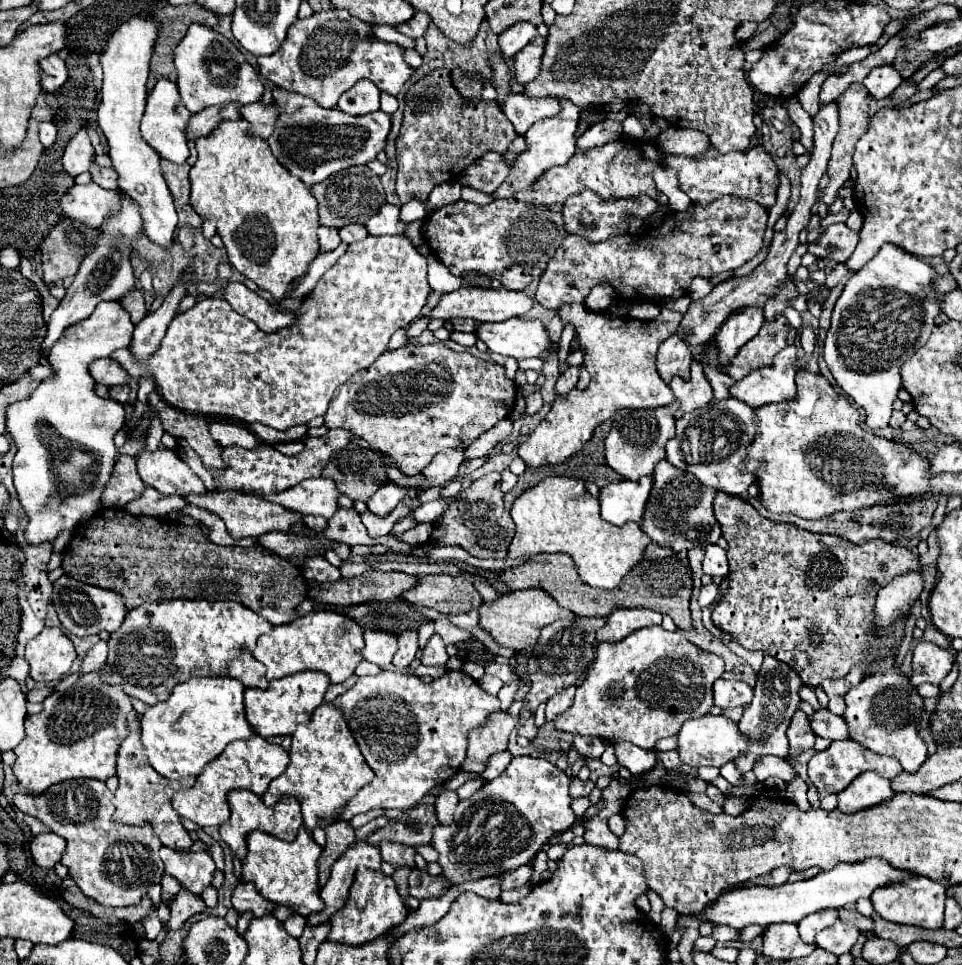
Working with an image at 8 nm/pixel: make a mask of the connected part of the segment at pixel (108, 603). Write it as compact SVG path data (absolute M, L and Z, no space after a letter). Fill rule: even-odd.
M62 576L54 582L52 604L58 612L62 626L76 636L90 636L90 634L98 634L102 630L114 632L122 626L122 622L128 614L124 598L118 592L96 588L96 586L90 586L90 584L84 584L84 582L76 582L76 580L66 578L66 576Z

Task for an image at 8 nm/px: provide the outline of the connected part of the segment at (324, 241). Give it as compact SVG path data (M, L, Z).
M320 226L318 228L318 238L320 238L320 252L330 252L330 250L340 246L340 236L338 236L336 228Z

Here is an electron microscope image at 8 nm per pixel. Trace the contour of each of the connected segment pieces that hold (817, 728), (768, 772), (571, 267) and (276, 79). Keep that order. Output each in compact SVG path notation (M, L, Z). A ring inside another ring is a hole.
M818 710L814 714L814 720L810 722L810 728L816 736L822 736L822 738L828 738L828 740L846 740L846 738L850 738L846 720L842 716L832 714L830 710Z
M764 756L760 758L760 762L756 760L752 772L756 774L756 780L760 784L770 776L778 776L784 782L790 782L794 778L794 768L788 764L786 758L778 758L778 756Z
M724 196L724 198L718 198L718 202L708 204L706 208L692 204L686 212L672 214L666 218L666 222L662 226L644 230L641 235L622 234L622 236L610 238L600 244L590 244L590 242L584 242L584 238L566 236L564 242L556 248L556 254L552 256L552 260L548 262L546 272L540 276L536 300L546 308L560 310L560 306L564 306L564 304L584 302L588 292L604 280L612 284L612 288L618 292L618 296L632 300L632 302L652 300L652 298L676 300L676 298L688 294L688 286L692 284L692 280L696 276L714 278L722 272L740 268L748 260L752 260L762 248L766 222L768 222L768 210L764 210L756 200Z
M348 10L316 12L312 18L296 20L288 28L288 36L284 40L284 46L280 46L280 50L276 54L268 56L268 58L258 58L258 70L274 86L284 88L288 92L296 92L296 94L308 96L308 98L316 100L320 106L324 106L324 108L336 108L338 98L362 78L372 80L382 92L388 92L388 94L396 96L402 90L402 86L408 80L408 76L414 72L404 62L402 48L398 44L386 44L386 42L380 42L378 38L374 38L370 26L366 22L350 16Z

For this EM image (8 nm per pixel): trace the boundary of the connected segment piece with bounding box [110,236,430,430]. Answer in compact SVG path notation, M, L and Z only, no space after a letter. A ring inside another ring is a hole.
M368 236L364 242L356 242L356 244L350 244L346 254L322 276L322 280L316 284L316 288L302 300L300 308L294 312L296 314L296 322L284 330L276 330L276 332L262 332L256 324L252 324L248 318L240 316L238 312L232 310L232 306L222 300L222 298L214 298L214 296L208 296L200 302L196 302L196 306L192 306L190 310L178 314L170 326L168 326L168 332L160 344L160 348L146 360L138 360L130 348L124 348L124 350L116 350L116 354L112 354L110 358L114 358L116 362L120 362L128 374L140 382L142 378L152 378L154 384L156 384L156 390L160 394L160 398L164 402L168 402L170 406L174 408L190 408L190 412L194 414L204 414L204 416L220 416L220 418L236 418L236 420L242 420L242 422L260 422L264 426L270 426L274 430L288 430L292 426L298 426L298 424L308 424L312 418L316 416L324 416L326 410L328 410L328 404L330 404L330 398L334 394L334 390L338 386L342 386L350 376L354 376L358 370L362 368L368 368L380 354L384 354L388 350L388 342L392 338L392 334L398 330L398 328L404 328L404 326L410 326L416 318L420 318L422 314L422 308L426 304L426 298L430 294L430 286L428 286L428 278L426 278L426 272L428 272L428 264L426 264L426 258L420 256L416 252L416 248L412 246L412 242L406 238L406 236Z

